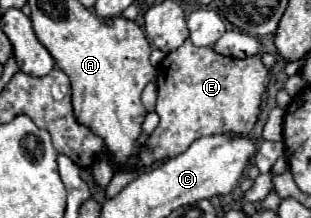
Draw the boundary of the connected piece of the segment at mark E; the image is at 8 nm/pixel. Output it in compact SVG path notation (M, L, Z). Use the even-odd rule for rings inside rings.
M186 39L176 51L160 61L156 83L156 113L160 115L160 123L150 135L138 167L152 165L156 159L176 157L184 153L192 141L212 133L234 131L248 135L258 121L262 95L270 85L270 75L260 57L224 57L212 47L196 47Z

